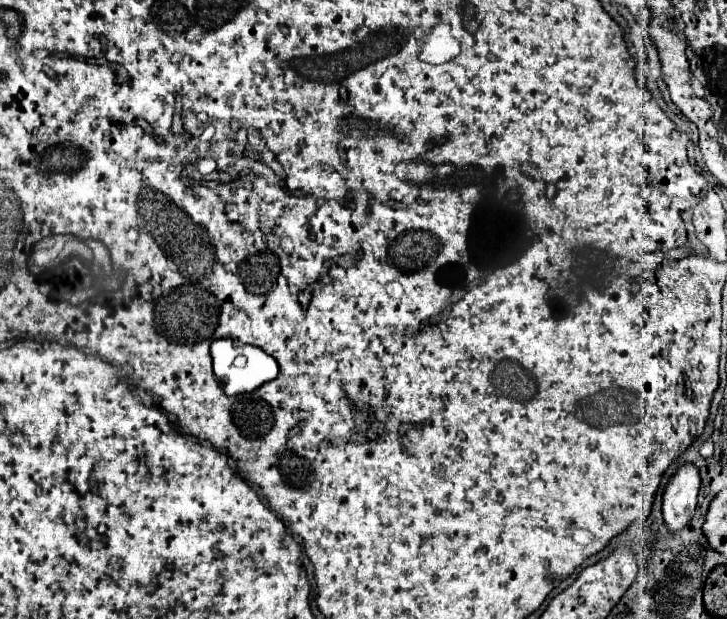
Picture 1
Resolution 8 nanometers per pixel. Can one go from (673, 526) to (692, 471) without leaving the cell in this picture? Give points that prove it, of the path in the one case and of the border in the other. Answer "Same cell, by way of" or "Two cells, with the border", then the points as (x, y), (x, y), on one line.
Same cell, by way of (668, 503), (679, 498)

